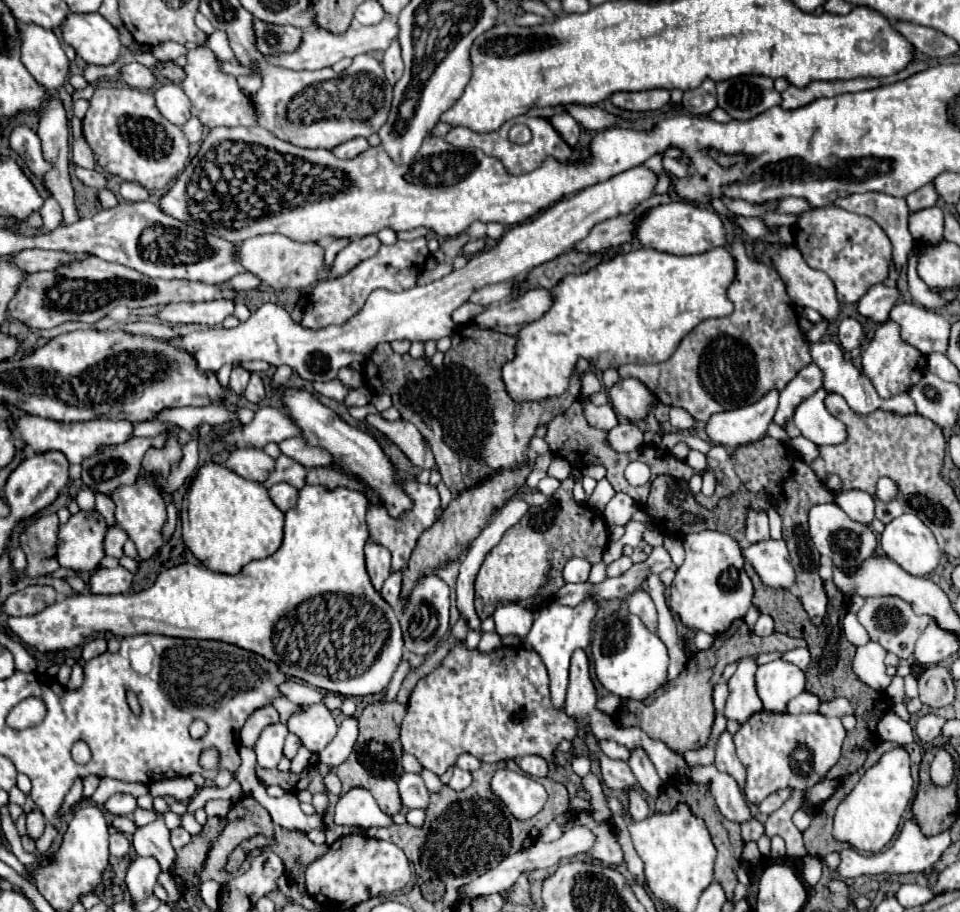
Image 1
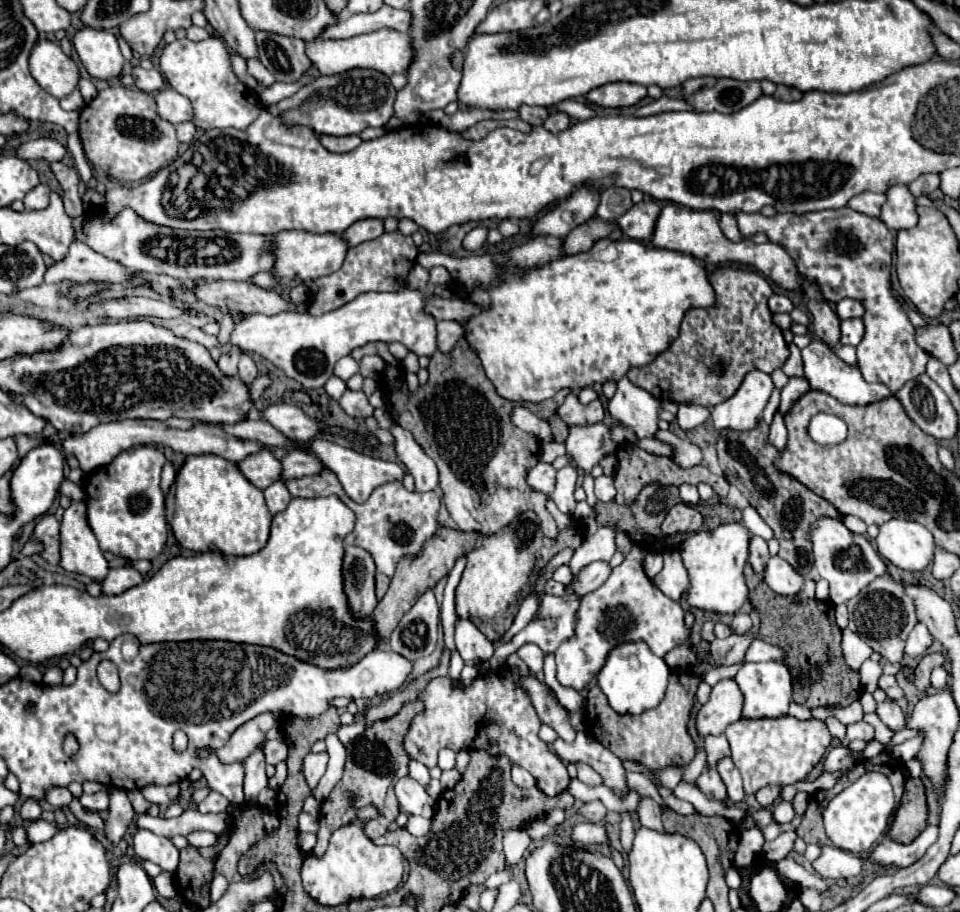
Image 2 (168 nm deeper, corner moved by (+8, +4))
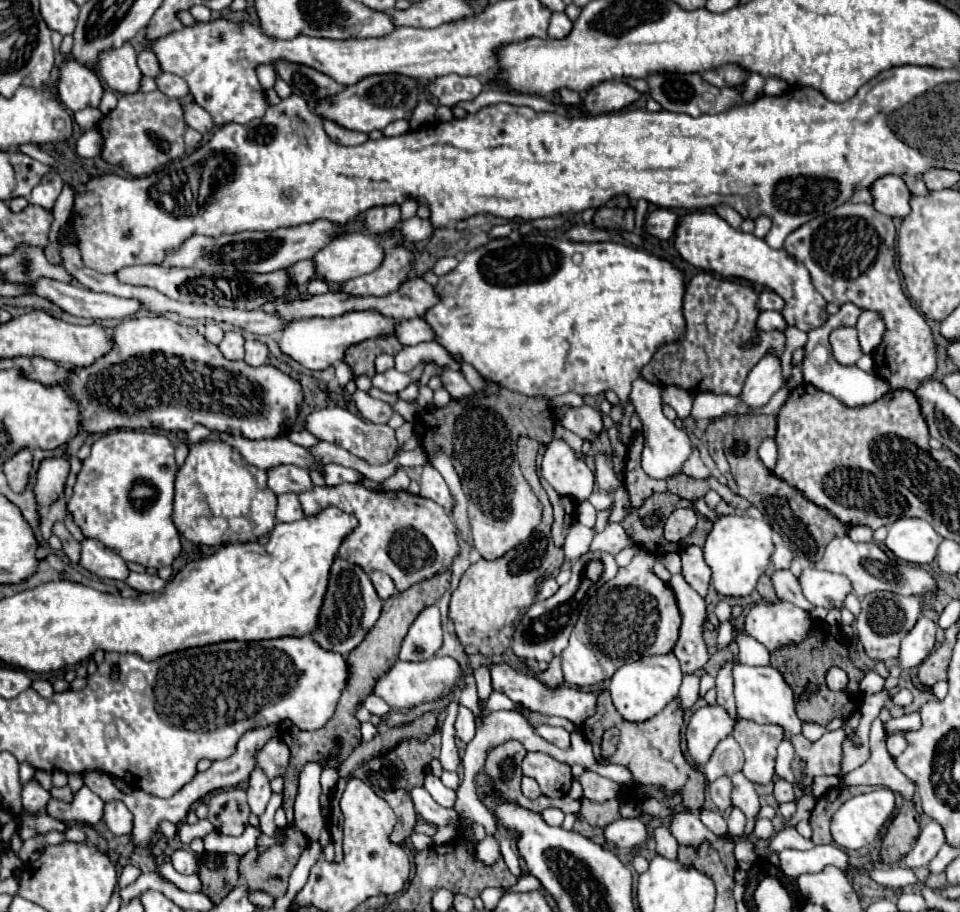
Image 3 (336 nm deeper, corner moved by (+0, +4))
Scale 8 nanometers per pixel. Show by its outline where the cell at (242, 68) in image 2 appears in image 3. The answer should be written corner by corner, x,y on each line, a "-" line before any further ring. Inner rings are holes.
259,65
257,67
257,77
259,77
259,83
261,83
263,89
271,89
277,75
275,75
273,65

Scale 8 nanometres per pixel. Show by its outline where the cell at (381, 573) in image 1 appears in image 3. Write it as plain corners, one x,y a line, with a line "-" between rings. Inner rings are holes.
337,557
331,567
329,589
327,589
323,609
319,615
319,629
313,633
313,639
323,649
331,649
331,651
347,655
363,641
363,637
375,625
375,621
381,615
381,605
383,603
379,595
375,595
375,587
369,575
363,571
363,567

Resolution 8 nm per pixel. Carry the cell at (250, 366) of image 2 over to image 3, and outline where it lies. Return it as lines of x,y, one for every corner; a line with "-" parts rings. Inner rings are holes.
247,339
245,341
245,363
251,367
259,367
259,365
265,365
267,361
269,361
267,347
255,339

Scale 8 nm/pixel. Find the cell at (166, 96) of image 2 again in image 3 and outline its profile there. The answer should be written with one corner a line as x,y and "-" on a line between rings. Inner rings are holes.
187,103
187,105
183,105
183,113
185,113
185,123
187,123
191,129
195,129
195,131
199,131
199,133
207,133
207,131
213,129
213,119
211,119
211,115
209,115
203,107
199,107
197,103

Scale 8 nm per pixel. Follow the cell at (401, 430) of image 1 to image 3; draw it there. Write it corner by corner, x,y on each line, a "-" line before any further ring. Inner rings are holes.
429,463
423,467
423,475
421,475
421,495
437,501
447,511
451,511
451,507
453,507
453,499
451,499
451,493
449,493
445,479

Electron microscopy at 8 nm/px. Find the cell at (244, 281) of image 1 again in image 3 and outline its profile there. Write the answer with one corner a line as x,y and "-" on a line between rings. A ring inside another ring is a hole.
299,261
299,263
291,265
287,271
289,271
289,277
291,277
293,285
305,285
315,275
315,269
313,269
311,261

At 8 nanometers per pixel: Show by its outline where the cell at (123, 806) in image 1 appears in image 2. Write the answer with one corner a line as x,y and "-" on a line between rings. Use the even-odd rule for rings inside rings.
93,793
93,795
81,795
79,797
81,805
87,809
87,811
105,811
109,807
109,795
107,793

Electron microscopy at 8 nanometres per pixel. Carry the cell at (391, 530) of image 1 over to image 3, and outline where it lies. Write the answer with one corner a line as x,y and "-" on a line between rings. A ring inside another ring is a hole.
341,483
337,487
313,485
311,491
299,493
305,515
313,515
329,505
339,507
359,519
359,527
345,537
339,555
351,563
361,565
367,573
387,573
397,591
411,587
413,583
431,577
451,567
453,557
459,551
455,525
443,507
433,499
411,495
407,491
371,491
361,483

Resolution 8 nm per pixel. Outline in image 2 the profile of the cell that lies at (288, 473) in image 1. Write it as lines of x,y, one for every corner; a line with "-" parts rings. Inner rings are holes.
291,449
281,463
283,463
283,481
299,479
305,475
319,475
325,469
325,465
319,459
297,449

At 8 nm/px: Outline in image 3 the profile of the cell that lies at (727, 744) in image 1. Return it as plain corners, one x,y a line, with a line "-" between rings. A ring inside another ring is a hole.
735,773
731,777
733,781
733,793
731,793
731,803
733,807
739,807
745,817
747,817
747,827
745,827
745,833
749,835
753,825
755,825
755,815
759,811
759,797
755,793
755,787
751,781
745,779
743,773

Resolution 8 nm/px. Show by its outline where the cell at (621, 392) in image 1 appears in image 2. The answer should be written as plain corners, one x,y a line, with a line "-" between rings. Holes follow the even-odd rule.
627,377
617,383
617,393
609,401
609,413
615,421
633,427
639,439
655,437
659,429
659,399
631,383

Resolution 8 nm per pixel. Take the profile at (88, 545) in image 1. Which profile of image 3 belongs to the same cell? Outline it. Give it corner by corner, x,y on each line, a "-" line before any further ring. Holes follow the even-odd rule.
97,539
81,541
81,561
79,565
101,579
119,579
125,581
129,569
121,557
117,557
105,543

